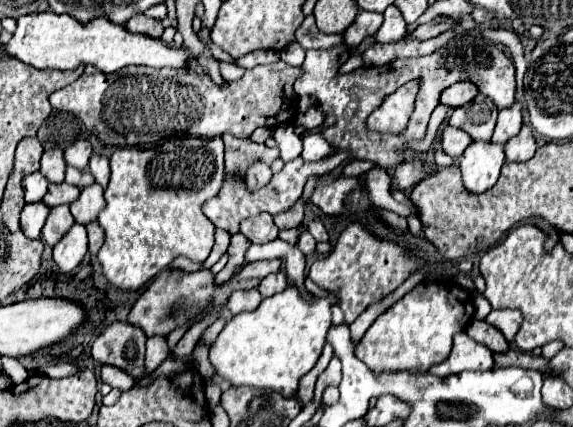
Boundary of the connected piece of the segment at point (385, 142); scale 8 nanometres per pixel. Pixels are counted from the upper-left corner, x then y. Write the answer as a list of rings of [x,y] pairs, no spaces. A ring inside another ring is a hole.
[[[464,33],[452,39],[446,47],[434,51],[428,57],[416,57],[416,59],[396,59],[384,67],[360,67],[352,73],[338,75],[340,65],[344,63],[342,55],[318,55],[318,53],[340,53],[340,47],[332,47],[328,51],[306,51],[306,59],[302,63],[302,75],[294,83],[296,95],[308,93],[318,97],[318,105],[324,113],[324,123],[320,127],[320,133],[324,139],[332,145],[336,153],[350,151],[350,157],[354,159],[366,159],[382,167],[396,169],[400,163],[406,161],[406,157],[412,157],[414,151],[408,149],[410,141],[422,141],[426,137],[426,127],[430,121],[432,111],[440,103],[440,95],[444,89],[458,81],[472,81],[478,85],[480,93],[488,95],[498,109],[510,107],[516,91],[514,81],[514,65],[506,57],[504,51],[492,41],[484,41],[480,35]],[[420,79],[420,91],[416,99],[416,109],[412,113],[412,119],[408,123],[408,129],[404,135],[382,135],[376,131],[368,131],[364,121],[382,103],[382,99],[390,93],[394,93],[400,85]]]

